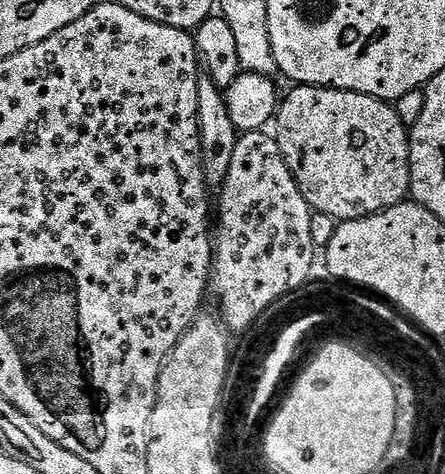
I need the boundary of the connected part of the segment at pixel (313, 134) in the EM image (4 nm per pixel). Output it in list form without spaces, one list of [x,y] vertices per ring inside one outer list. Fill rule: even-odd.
[[[296,85],[291,89],[293,91],[288,96],[285,94],[279,100],[279,110],[276,112],[274,118],[274,128],[276,127],[274,138],[276,144],[282,149],[282,157],[290,169],[290,173],[296,179],[296,184],[302,189],[302,197],[306,197],[306,201],[313,212],[321,211],[338,221],[361,219],[367,215],[373,215],[379,211],[390,209],[409,198],[412,189],[410,185],[410,145],[408,144],[410,131],[406,123],[404,127],[399,113],[392,108],[395,106],[391,102],[383,99],[375,99],[362,93],[354,93],[353,91],[339,91],[333,87],[305,87],[303,85]]]

